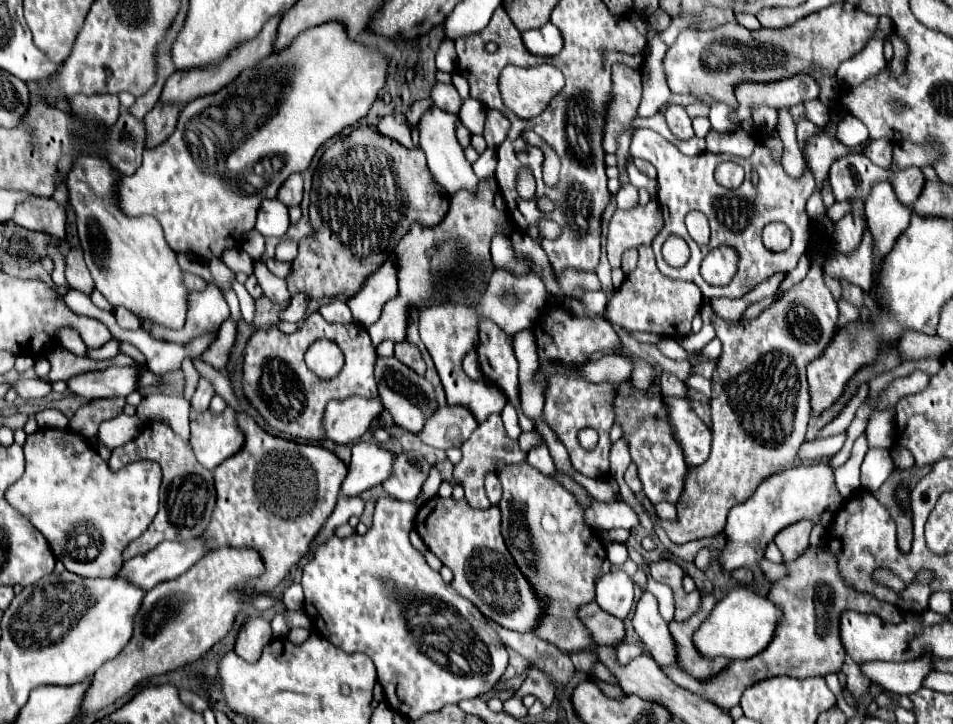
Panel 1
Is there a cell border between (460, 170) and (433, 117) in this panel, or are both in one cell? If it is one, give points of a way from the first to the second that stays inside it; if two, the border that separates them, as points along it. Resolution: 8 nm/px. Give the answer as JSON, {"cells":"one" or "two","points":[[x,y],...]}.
{"cells":"one","points":[[443,144]]}

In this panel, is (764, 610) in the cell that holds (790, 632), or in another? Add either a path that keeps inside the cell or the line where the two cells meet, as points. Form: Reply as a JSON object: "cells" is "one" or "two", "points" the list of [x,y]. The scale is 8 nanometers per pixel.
{"cells":"two","points":[[738,660],[754,657],[766,650],[770,646],[771,641],[773,641],[778,626],[781,625],[782,608],[778,604],[773,603],[768,595]]}

